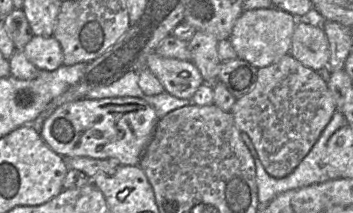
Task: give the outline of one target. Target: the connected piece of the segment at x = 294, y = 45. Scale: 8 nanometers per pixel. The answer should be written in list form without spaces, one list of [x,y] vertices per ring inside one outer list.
[[[297,22],[292,34],[289,54],[314,71],[328,66],[330,49],[322,26]]]

